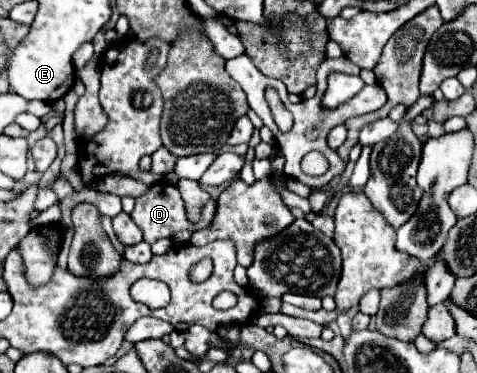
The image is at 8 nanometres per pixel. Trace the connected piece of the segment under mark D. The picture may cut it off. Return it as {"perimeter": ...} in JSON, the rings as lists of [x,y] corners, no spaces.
{"perimeter":[[[161,181],[161,183],[151,185],[151,187],[145,191],[145,195],[137,197],[137,203],[135,203],[135,209],[133,209],[133,213],[131,213],[131,219],[133,219],[133,221],[137,223],[137,227],[143,231],[143,239],[145,239],[147,243],[153,243],[153,241],[157,241],[157,239],[161,239],[161,237],[173,237],[173,233],[183,231],[183,229],[187,229],[187,231],[205,229],[205,227],[209,227],[213,215],[215,215],[215,201],[211,199],[211,201],[203,207],[201,219],[199,219],[197,223],[189,223],[187,213],[185,213],[185,203],[183,203],[183,199],[181,199],[177,187],[171,185],[171,183]]]}

